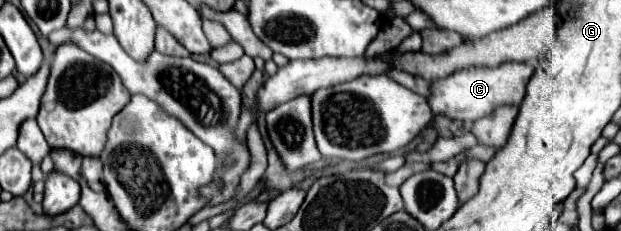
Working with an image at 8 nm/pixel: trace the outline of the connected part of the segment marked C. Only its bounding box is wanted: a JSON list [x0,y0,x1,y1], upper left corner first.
[428,63,534,121]

